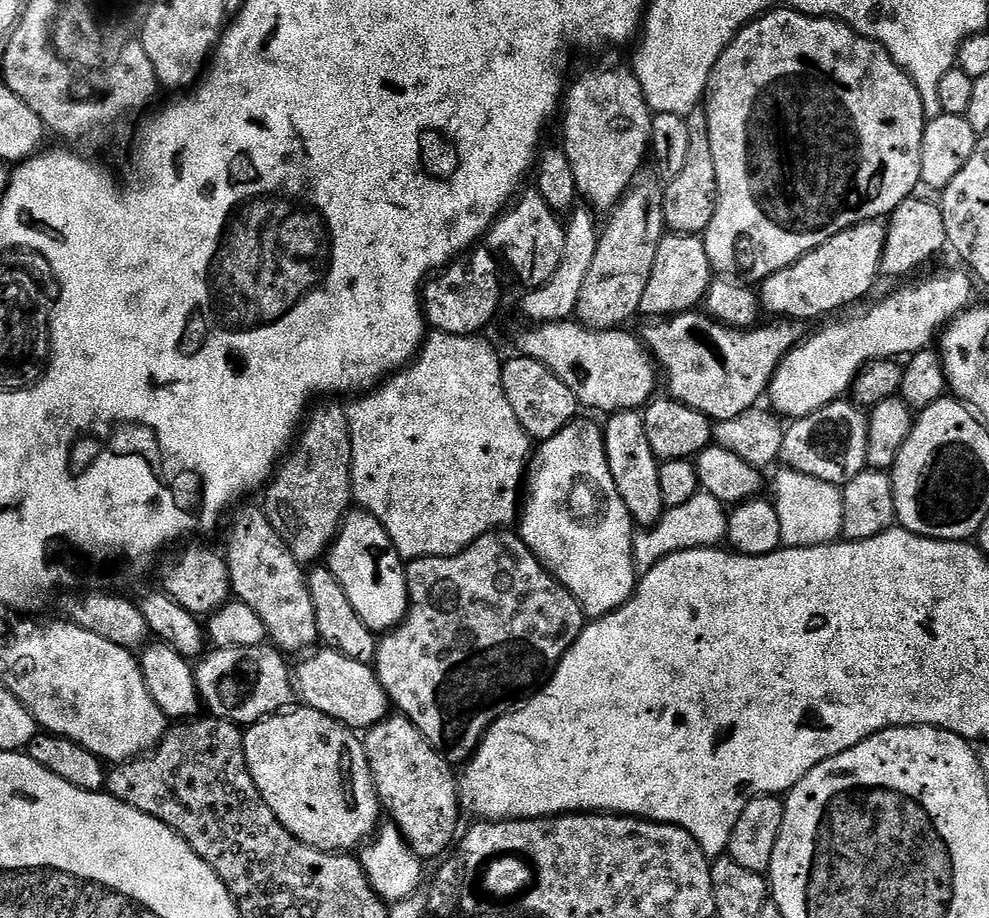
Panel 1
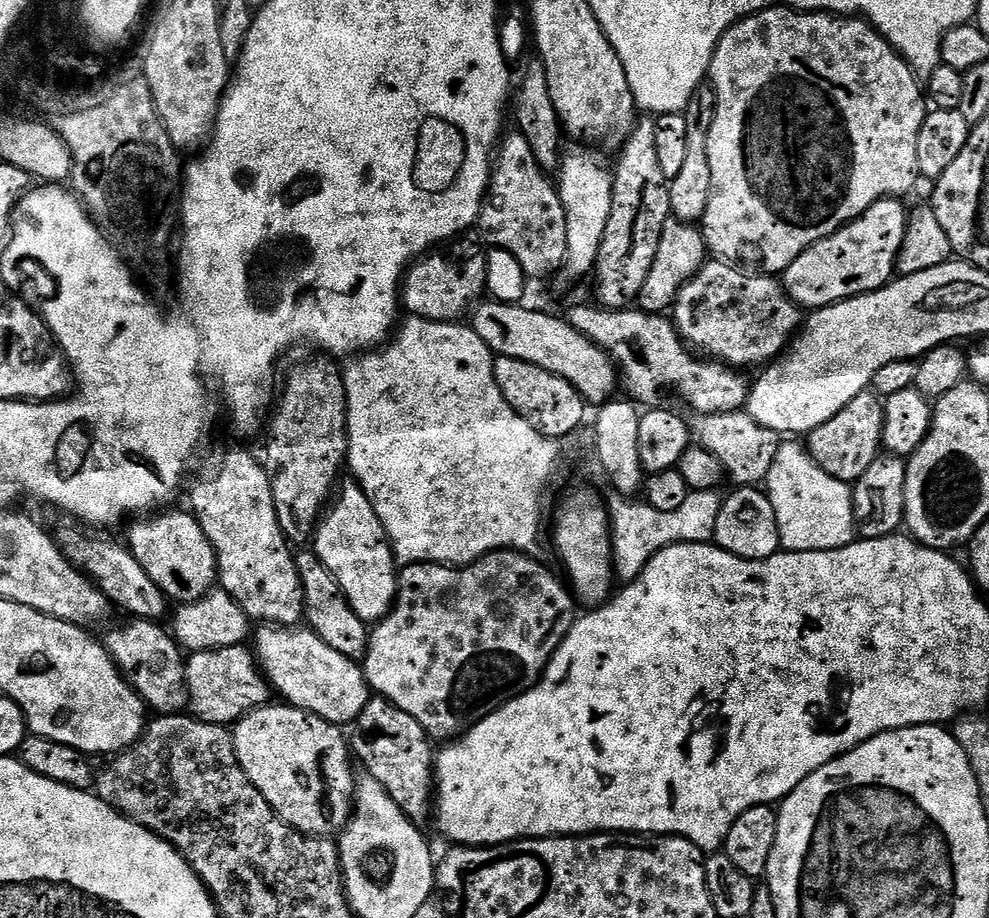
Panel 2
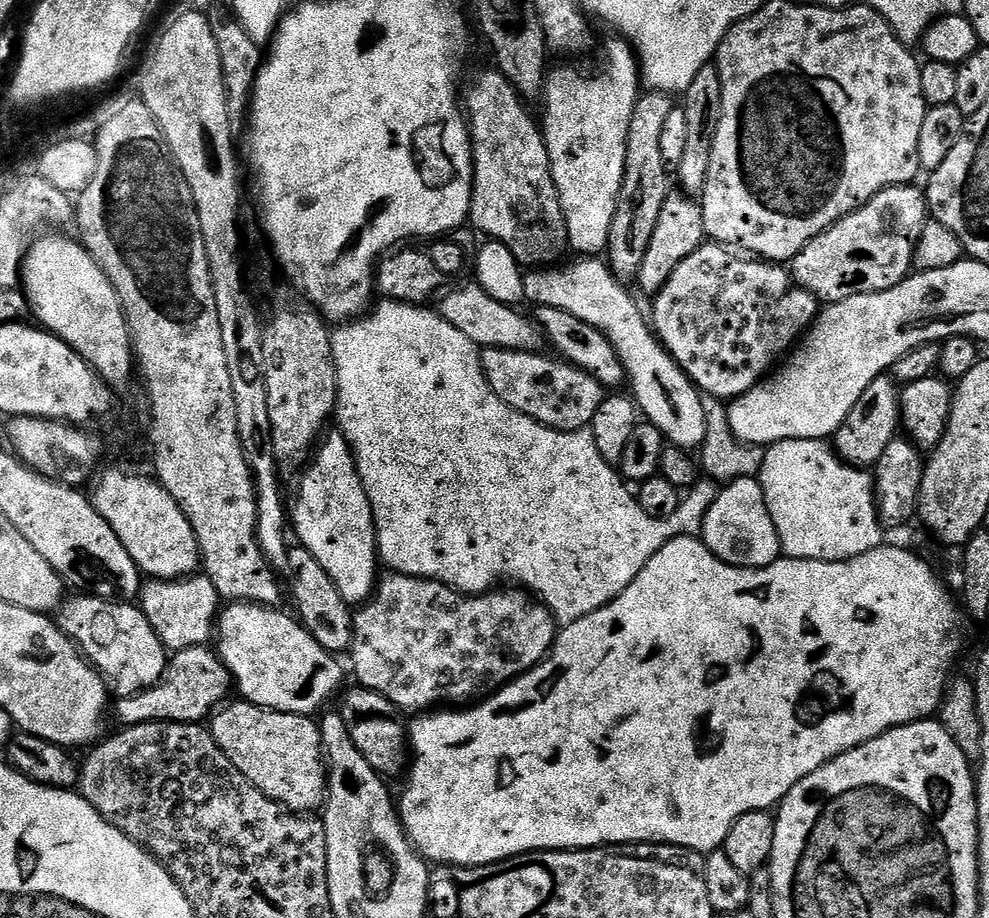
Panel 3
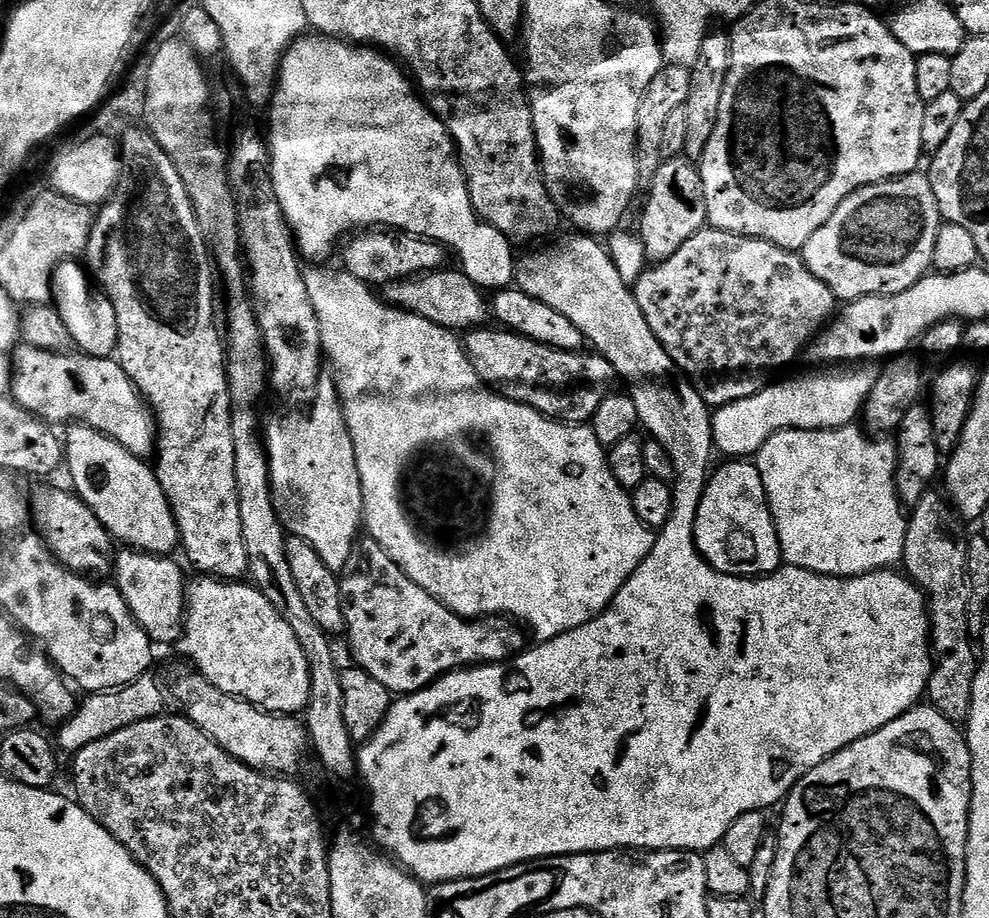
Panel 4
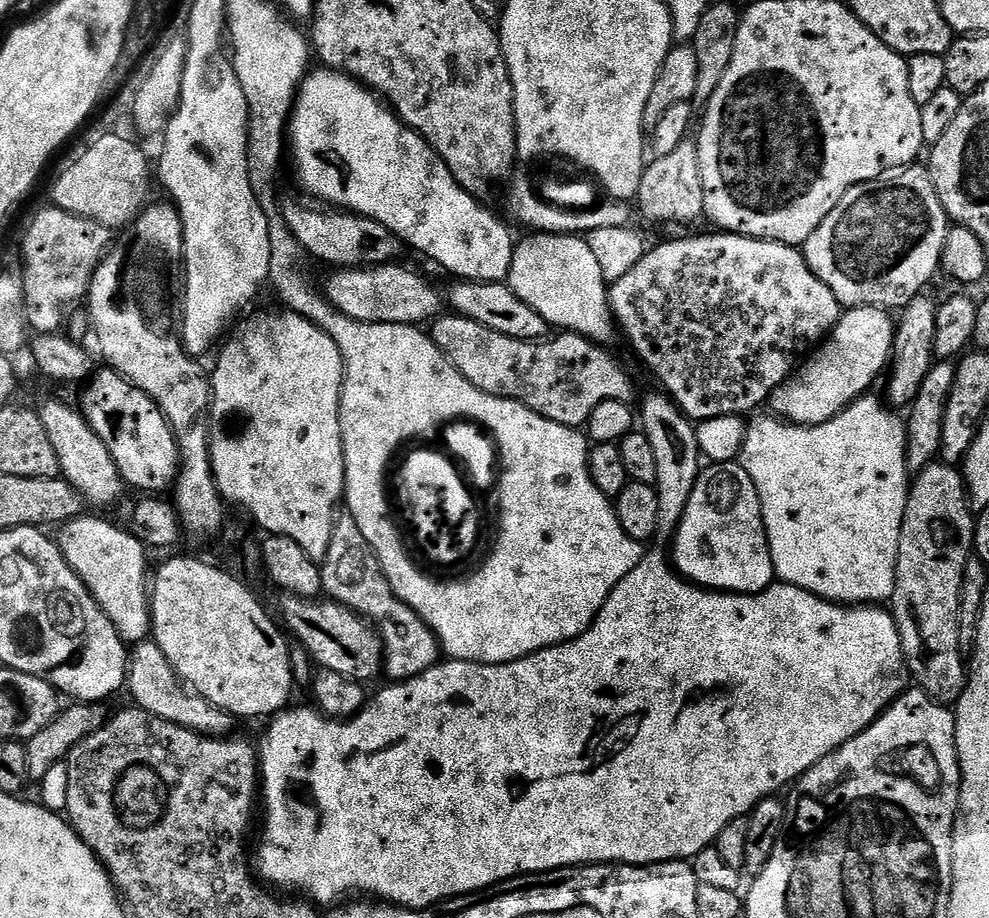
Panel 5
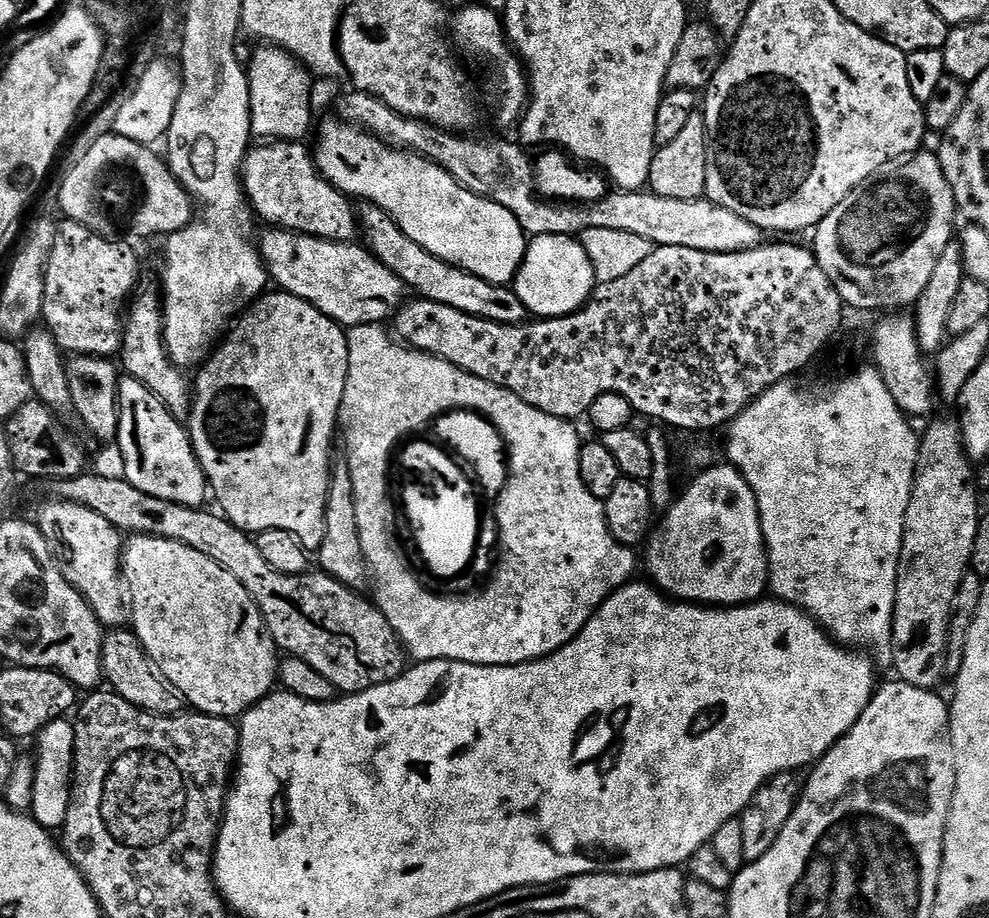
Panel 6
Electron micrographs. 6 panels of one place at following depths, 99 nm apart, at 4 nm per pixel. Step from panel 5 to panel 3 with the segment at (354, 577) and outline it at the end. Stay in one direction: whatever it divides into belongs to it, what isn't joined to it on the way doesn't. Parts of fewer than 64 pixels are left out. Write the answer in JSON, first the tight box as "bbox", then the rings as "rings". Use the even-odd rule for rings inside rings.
{"bbox":[352,572,558,714],"rings":[[[392,572],[388,576],[381,575],[376,585],[374,595],[363,606],[355,609],[352,618],[352,668],[356,671],[359,687],[367,688],[369,692],[377,692],[388,699],[393,709],[404,712],[416,712],[424,714],[437,706],[468,706],[473,702],[479,702],[497,692],[499,688],[509,684],[511,680],[517,680],[523,672],[529,672],[535,664],[541,664],[552,644],[556,641],[558,621],[546,605],[541,604],[531,592],[519,586],[500,586],[491,592],[479,594],[465,594],[456,591],[455,588],[446,586],[437,580],[423,580],[420,576],[407,576],[401,572]]]}

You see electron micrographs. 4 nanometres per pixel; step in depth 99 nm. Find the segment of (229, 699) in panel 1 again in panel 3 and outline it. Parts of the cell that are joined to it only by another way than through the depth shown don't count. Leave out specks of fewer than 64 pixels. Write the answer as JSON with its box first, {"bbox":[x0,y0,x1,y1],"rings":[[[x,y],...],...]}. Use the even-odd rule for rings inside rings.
{"bbox":[114,646,234,728],"rings":[[[201,646],[171,653],[163,678],[153,688],[145,688],[135,696],[120,696],[117,704],[115,701],[114,712],[116,708],[121,725],[133,728],[135,724],[200,724],[207,721],[229,699],[228,691],[231,693],[234,688],[227,668],[220,663],[219,655],[210,649]]]}

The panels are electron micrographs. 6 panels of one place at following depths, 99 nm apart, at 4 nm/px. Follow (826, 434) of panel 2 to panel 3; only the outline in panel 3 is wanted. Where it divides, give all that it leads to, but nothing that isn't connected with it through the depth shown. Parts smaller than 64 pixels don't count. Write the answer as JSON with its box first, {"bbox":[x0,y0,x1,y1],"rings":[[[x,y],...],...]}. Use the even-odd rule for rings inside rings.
{"bbox":[834,375,900,469],"rings":[[[891,375],[879,376],[874,378],[874,382],[870,382],[870,386],[866,386],[862,398],[858,398],[854,410],[850,410],[846,422],[842,422],[842,426],[836,431],[834,451],[845,464],[854,468],[871,469],[878,458],[882,458],[886,446],[897,439],[900,427],[900,388]]]}

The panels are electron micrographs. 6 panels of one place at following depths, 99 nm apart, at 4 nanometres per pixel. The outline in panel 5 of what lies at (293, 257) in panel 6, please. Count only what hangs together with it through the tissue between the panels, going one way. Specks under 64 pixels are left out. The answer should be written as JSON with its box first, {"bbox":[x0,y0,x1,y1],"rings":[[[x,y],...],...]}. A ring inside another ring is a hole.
{"bbox":[322,263,442,325],"rings":[[[399,263],[377,264],[375,268],[345,268],[333,271],[332,277],[322,284],[323,295],[328,297],[328,302],[336,307],[342,314],[346,314],[351,320],[357,320],[363,324],[415,324],[427,325],[441,315],[440,300],[442,304],[442,292],[439,292],[430,281],[408,268],[399,268]]]}

